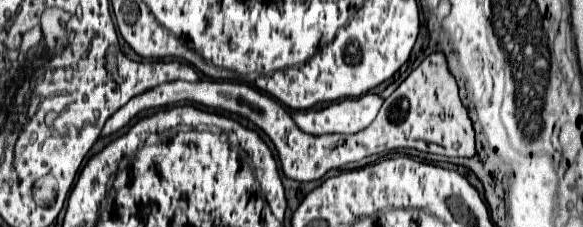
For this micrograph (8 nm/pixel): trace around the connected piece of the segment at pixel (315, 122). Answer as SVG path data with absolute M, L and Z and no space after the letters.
M366 93L358 99L344 99L318 111L290 111L294 123L310 135L324 133L358 133L376 119L384 99L376 93Z

